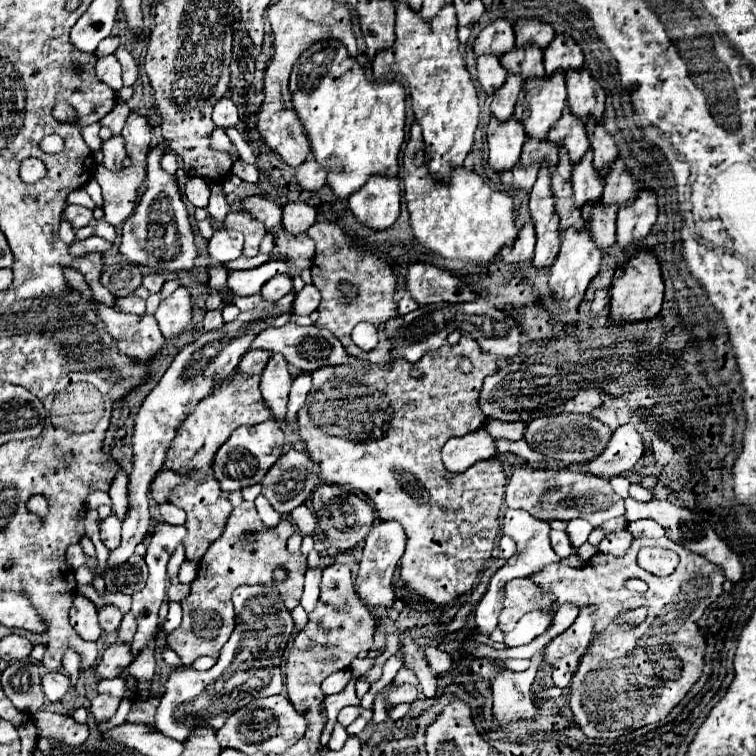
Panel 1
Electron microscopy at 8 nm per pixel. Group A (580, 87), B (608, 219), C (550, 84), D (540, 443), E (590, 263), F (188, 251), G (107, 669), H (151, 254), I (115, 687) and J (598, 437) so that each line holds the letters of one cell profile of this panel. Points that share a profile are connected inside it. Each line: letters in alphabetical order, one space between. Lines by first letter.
A
B
C
D J
E
F H
G
I

